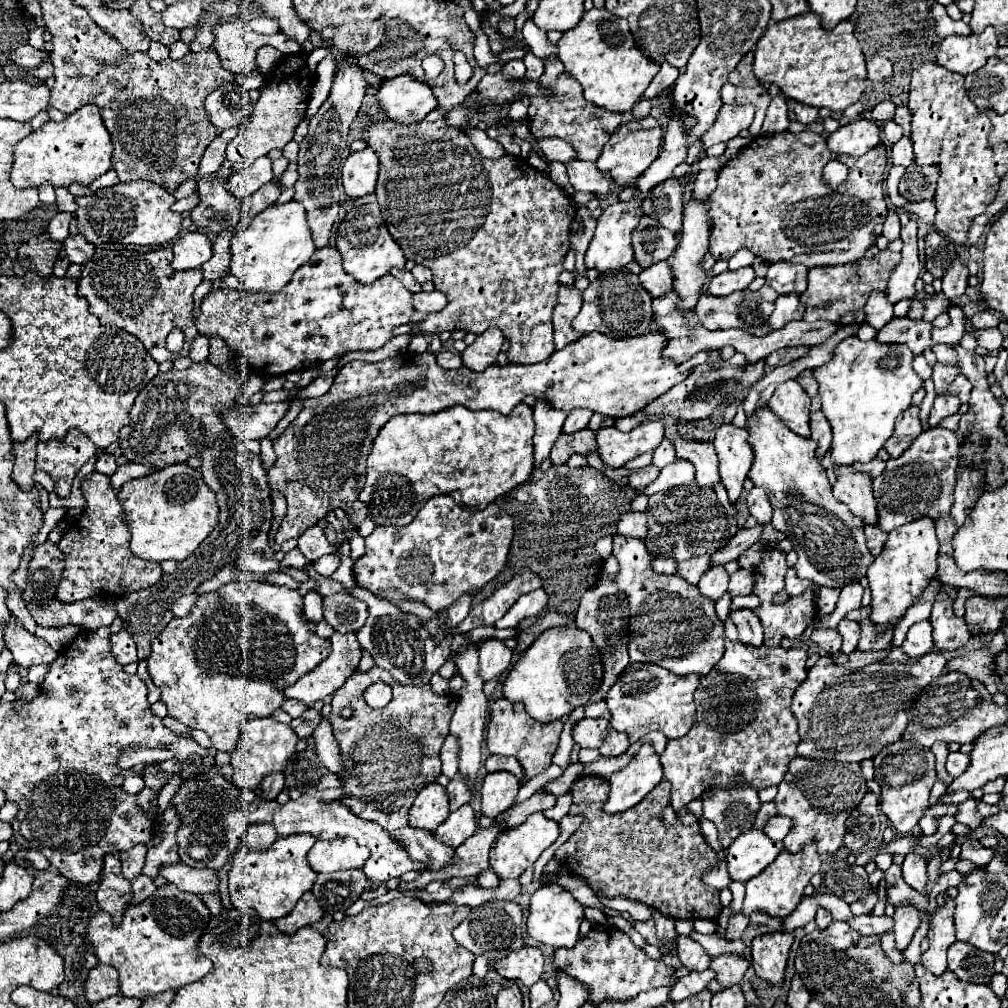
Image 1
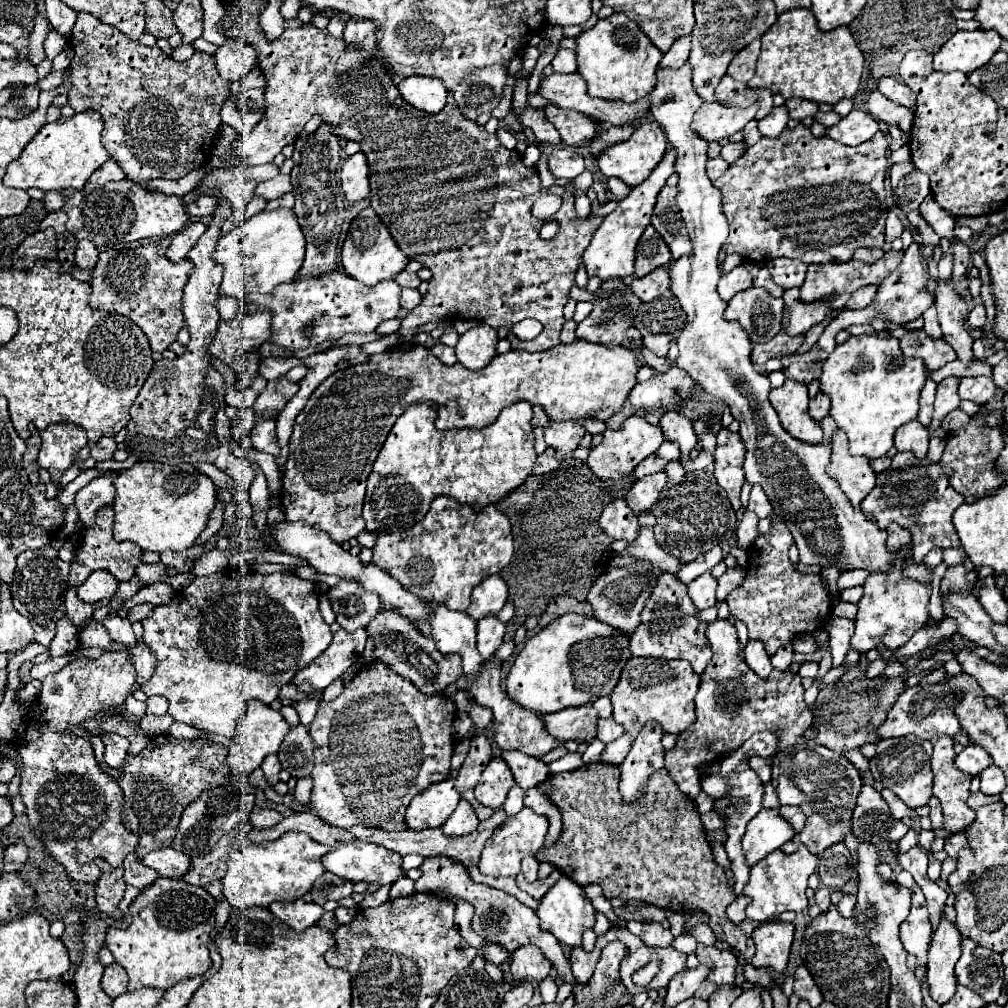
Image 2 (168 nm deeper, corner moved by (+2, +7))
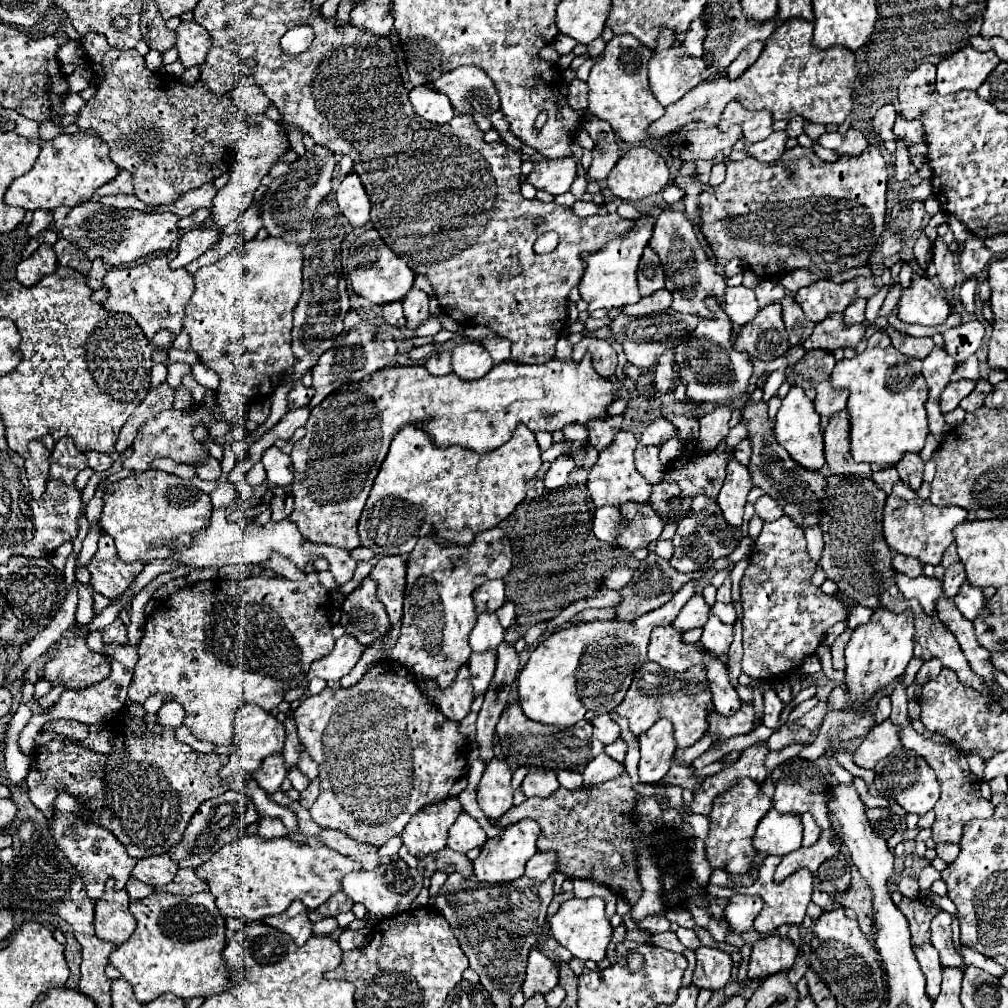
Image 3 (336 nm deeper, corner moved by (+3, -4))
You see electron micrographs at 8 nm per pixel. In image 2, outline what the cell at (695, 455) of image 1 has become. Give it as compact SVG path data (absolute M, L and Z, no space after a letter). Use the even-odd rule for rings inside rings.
M666 412L658 426L662 428L664 436L672 442L678 442L680 444L680 452L682 452L682 458L680 462L688 462L690 460L690 450L694 450L696 446L696 434L694 434L694 428L692 428L692 422L678 414L678 412Z

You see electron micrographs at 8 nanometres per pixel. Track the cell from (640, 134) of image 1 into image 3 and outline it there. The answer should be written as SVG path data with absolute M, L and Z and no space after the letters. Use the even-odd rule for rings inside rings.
M631 147L611 169L607 185L615 197L625 201L639 201L651 193L661 191L669 183L669 169L665 159L649 147Z

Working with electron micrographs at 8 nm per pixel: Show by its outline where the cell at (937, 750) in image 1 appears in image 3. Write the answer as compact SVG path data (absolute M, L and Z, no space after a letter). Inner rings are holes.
M899 683L895 685L893 693L891 693L891 703L893 703L893 711L891 711L891 721L899 723L901 729L901 741L905 749L913 749L917 755L921 755L937 773L937 781L941 785L941 797L935 805L935 823L931 827L933 831L933 841L941 843L941 841L949 841L949 843L959 843L963 837L963 827L965 823L969 823L971 819L983 819L983 817L991 817L995 813L995 805L991 805L991 801L981 799L981 791L979 791L979 777L975 773L971 773L965 755L961 755L961 751L953 749L953 747L945 747L945 745L937 745L933 741L923 739L909 723L907 723L907 695L905 695L905 687L901 687Z

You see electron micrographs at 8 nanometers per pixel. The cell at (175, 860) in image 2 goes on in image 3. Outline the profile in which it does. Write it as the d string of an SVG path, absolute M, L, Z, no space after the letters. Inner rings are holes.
M155 855L151 859L137 861L137 865L133 869L133 877L159 889L159 887L171 883L171 879L175 877L175 871L179 871L179 865L169 855Z

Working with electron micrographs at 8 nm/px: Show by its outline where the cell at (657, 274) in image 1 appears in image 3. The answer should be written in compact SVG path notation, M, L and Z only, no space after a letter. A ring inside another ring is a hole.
M659 289L655 291L653 295L649 297L641 297L641 301L633 303L633 305L627 305L623 311L627 315L633 315L633 317L639 317L639 315L651 315L651 313L657 313L657 311L665 311L669 305L671 305L673 297L667 289Z

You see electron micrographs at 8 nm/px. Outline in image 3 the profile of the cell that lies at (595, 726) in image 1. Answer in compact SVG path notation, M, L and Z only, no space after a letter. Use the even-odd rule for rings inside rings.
M511 703L493 735L493 745L495 745L495 757L503 759L509 763L511 769L517 765L527 765L527 767L545 767L545 769L567 769L567 771L583 771L587 763L597 757L603 751L603 743L593 739L591 735L591 723L575 723L575 727L551 727L543 723L535 723L523 715L519 703Z

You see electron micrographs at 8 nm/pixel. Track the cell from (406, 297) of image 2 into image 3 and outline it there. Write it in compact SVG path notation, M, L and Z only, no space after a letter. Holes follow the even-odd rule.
M385 303L383 305L383 319L393 327L405 327L407 317L403 315L403 305L399 303Z

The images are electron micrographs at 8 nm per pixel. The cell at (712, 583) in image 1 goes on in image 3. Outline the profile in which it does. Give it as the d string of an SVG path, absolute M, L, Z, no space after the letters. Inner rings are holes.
M695 593L687 605L683 607L683 611L677 615L675 619L675 629L679 631L689 631L693 627L703 627L703 623L707 623L707 615L709 615L709 605L703 599L701 593Z

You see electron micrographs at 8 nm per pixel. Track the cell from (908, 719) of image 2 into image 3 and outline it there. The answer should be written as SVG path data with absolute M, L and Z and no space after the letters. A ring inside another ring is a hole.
M885 719L871 727L865 741L857 747L853 761L863 769L873 769L893 749L901 747L903 743L899 743L899 725L891 723L891 719Z

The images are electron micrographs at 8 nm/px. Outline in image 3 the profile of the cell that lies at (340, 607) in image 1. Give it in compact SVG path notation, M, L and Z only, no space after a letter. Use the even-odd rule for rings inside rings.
M365 577L341 605L339 625L343 625L345 633L353 635L361 645L369 645L389 629L389 617L383 603L377 601L375 591L375 581Z

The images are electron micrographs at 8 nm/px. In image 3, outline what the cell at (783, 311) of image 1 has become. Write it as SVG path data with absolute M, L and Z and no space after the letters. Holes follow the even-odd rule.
M829 315L827 319L819 321L811 333L811 337L805 339L803 347L809 349L825 349L835 351L839 347L855 347L863 339L863 325L847 327L843 323L843 315Z

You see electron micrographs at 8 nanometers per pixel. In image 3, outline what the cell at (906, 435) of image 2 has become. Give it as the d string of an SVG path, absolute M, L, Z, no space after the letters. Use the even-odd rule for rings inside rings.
M907 453L903 455L903 459L895 465L899 477L907 483L911 483L911 487L917 491L919 485L921 485L921 479L923 479L923 459L921 455L915 455L915 453Z

